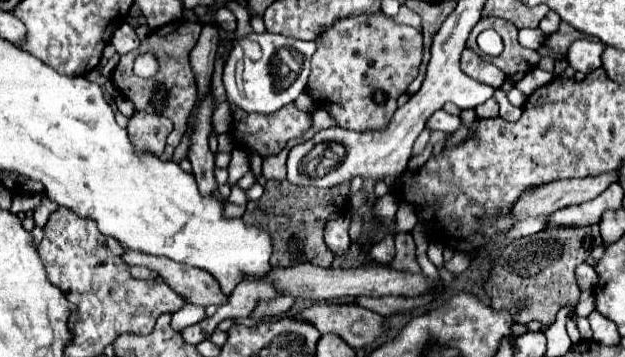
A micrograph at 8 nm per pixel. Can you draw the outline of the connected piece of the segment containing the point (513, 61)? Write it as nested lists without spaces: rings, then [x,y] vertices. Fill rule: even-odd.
[[[486,17],[486,29],[494,29],[502,37],[504,51],[498,57],[492,57],[492,63],[496,67],[500,67],[506,75],[526,73],[528,69],[538,65],[538,55],[534,59],[530,55],[530,49],[520,47],[520,43],[518,43],[518,29],[512,27],[512,23],[508,23],[504,19],[496,19],[496,17]],[[528,59],[530,59],[530,67],[528,67]]]

